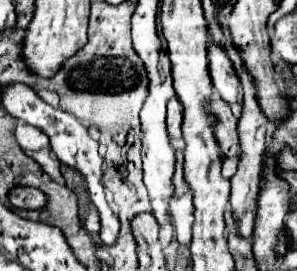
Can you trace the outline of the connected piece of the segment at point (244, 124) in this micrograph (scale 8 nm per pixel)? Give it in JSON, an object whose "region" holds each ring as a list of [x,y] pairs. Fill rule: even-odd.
{"region":[[[214,19],[210,23],[210,35],[212,41],[216,45],[222,45],[222,49],[226,49],[226,55],[230,57],[238,77],[240,77],[240,85],[244,89],[244,103],[242,103],[242,115],[238,121],[238,133],[240,133],[240,163],[238,163],[238,171],[236,175],[230,179],[232,183],[232,195],[230,195],[230,207],[232,207],[232,215],[236,221],[236,229],[238,235],[244,239],[252,237],[252,227],[254,227],[254,213],[256,213],[256,197],[258,197],[258,187],[260,187],[260,173],[262,173],[262,155],[266,151],[266,135],[270,129],[270,121],[266,121],[266,117],[262,117],[262,109],[258,109],[258,97],[254,97],[254,77],[250,77],[250,73],[246,73],[246,67],[242,65],[242,57],[238,55],[238,49],[234,49],[232,39],[224,33],[222,25]]]}

